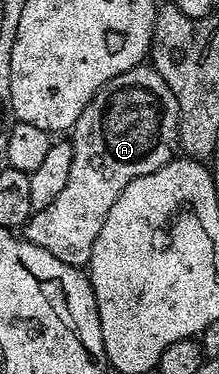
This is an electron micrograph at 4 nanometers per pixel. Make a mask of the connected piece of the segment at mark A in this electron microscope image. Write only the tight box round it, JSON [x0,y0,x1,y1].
[23,63,179,267]

